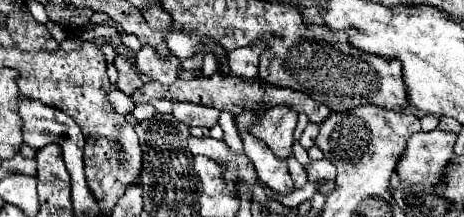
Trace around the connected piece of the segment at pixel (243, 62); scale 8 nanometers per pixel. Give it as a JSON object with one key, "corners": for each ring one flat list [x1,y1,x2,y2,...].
{"corners":[[247,45,239,47,235,51,229,51,229,67,233,75,239,77,257,77,257,67,259,67,259,55,265,47,263,45]]}

